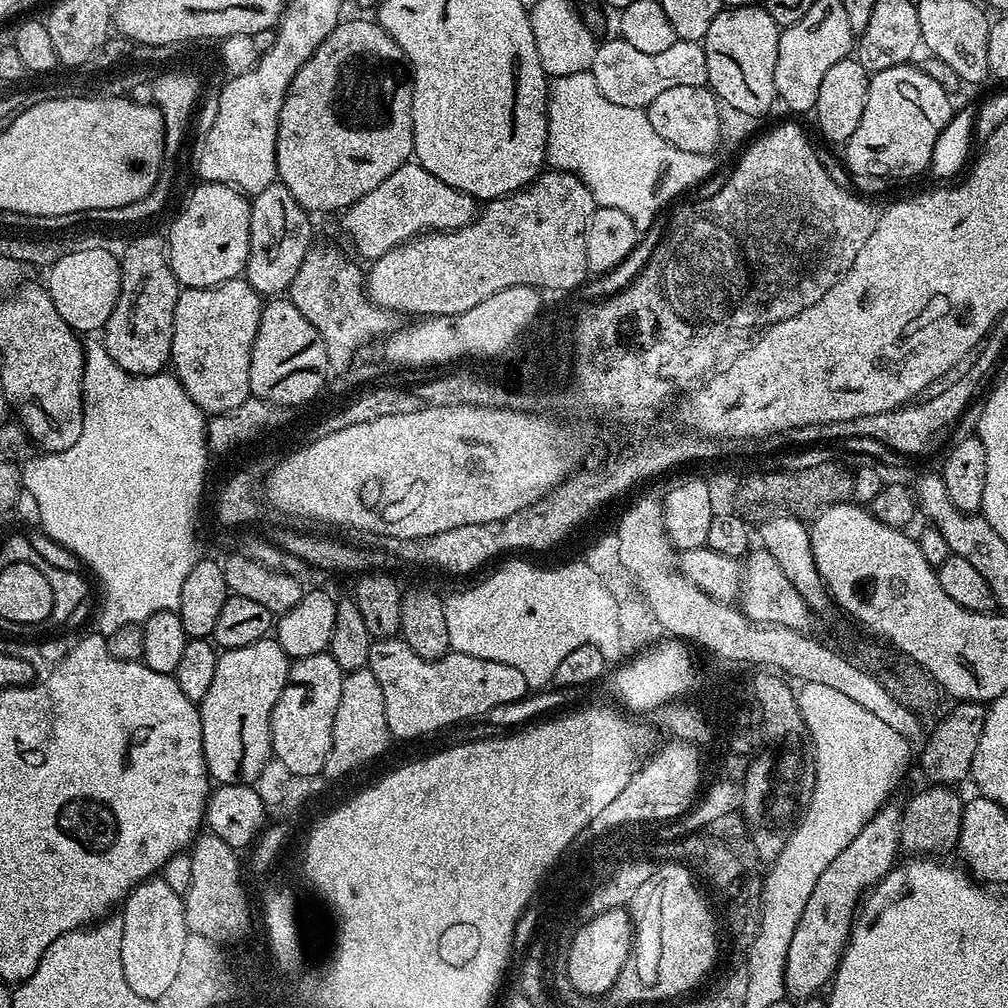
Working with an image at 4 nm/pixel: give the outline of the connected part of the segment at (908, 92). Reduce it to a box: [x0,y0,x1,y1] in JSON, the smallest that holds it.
[842,62,954,180]

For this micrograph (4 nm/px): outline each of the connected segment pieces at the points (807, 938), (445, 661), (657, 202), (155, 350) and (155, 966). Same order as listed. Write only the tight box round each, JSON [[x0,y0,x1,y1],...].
[[784,802,902,1002],[367,638,530,741],[548,71,713,229],[102,236,182,376],[122,878,189,1002]]

